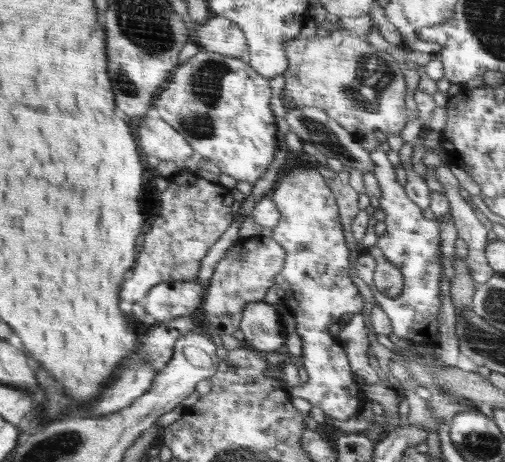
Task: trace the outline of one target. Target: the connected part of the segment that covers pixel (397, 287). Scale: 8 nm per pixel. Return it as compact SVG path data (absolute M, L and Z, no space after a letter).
M374 246L366 250L376 260L376 268L374 269L374 284L376 288L392 298L400 296L404 286L403 274L390 261L386 260L386 256L382 251Z

